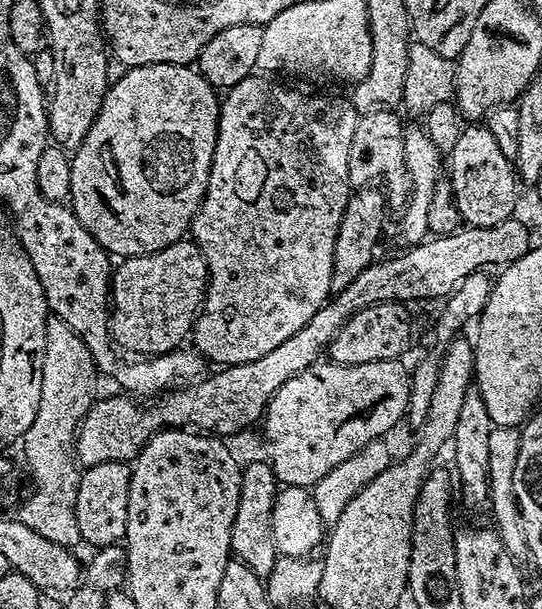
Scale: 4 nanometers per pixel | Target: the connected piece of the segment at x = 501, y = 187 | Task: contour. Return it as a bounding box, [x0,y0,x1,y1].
[447,124,519,226]

